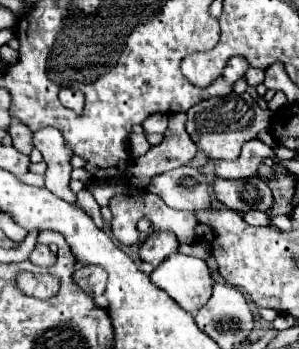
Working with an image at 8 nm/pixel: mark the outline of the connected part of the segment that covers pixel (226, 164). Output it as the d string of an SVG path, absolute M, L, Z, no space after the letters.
M248 141L236 161L214 161L216 175L222 179L244 179L256 175L266 157L276 157L274 149L262 141Z

